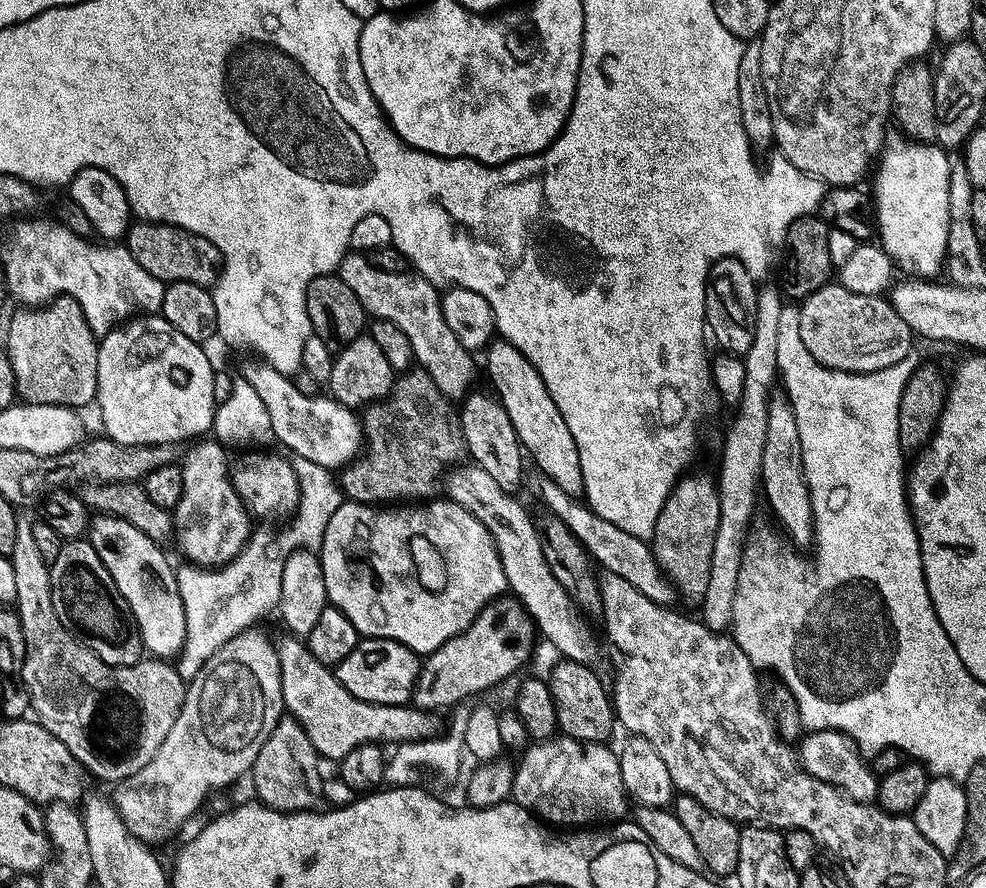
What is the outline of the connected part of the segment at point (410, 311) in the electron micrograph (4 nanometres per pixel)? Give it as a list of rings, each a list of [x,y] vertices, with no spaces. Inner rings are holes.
[[[364,254],[345,256],[344,261],[340,263],[338,274],[342,282],[346,282],[346,286],[350,286],[354,294],[358,294],[358,302],[362,302],[362,306],[372,320],[394,322],[394,326],[399,326],[406,333],[406,338],[410,338],[410,346],[414,346],[415,363],[423,372],[430,374],[430,378],[434,378],[434,383],[438,385],[438,390],[442,390],[442,394],[446,394],[453,402],[463,401],[469,395],[473,387],[471,384],[476,380],[476,364],[472,361],[475,359],[473,353],[467,352],[462,342],[454,338],[454,330],[446,326],[446,318],[442,314],[440,305],[442,296],[437,285],[430,283],[419,274],[386,273],[382,269],[375,269],[368,261],[367,255]]]

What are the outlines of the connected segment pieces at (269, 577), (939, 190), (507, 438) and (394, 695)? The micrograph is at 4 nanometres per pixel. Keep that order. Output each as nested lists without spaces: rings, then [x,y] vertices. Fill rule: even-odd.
[[[306,464],[306,474],[299,478],[300,502],[298,514],[289,530],[278,541],[256,554],[251,548],[219,569],[205,569],[193,564],[184,564],[175,571],[176,585],[186,610],[187,637],[176,662],[178,672],[189,684],[201,673],[206,661],[222,646],[242,632],[255,627],[262,618],[279,609],[284,564],[294,553],[305,550],[318,552],[324,545],[330,519],[344,503],[344,495],[333,473],[324,467]]]
[[[892,138],[885,143],[883,153],[878,160],[878,171],[875,173],[875,176],[877,176],[876,192],[874,191],[874,220],[878,225],[878,236],[881,236],[879,239],[882,241],[884,251],[892,257],[893,261],[895,261],[903,271],[905,268],[906,271],[913,272],[912,276],[916,278],[936,278],[936,275],[940,272],[940,267],[944,264],[944,255],[949,255],[950,252],[948,247],[948,238],[950,235],[950,186],[954,164],[948,161],[947,154],[938,148],[939,146],[933,146],[931,143],[915,143],[907,138],[899,139],[900,140],[895,140],[895,138]]]
[[[473,391],[463,401],[459,409],[467,455],[474,461],[476,467],[486,470],[486,474],[490,474],[490,478],[494,478],[494,482],[498,482],[502,490],[513,494],[519,493],[520,483],[524,480],[526,453],[520,447],[514,422],[510,422],[510,414],[501,406],[495,395],[483,396],[482,393],[475,392]]]
[[[364,638],[354,654],[350,654],[346,662],[336,665],[334,671],[338,682],[342,682],[342,686],[346,686],[350,694],[354,694],[354,698],[367,704],[402,708],[413,703],[416,686],[420,683],[422,660],[405,644],[393,640]]]

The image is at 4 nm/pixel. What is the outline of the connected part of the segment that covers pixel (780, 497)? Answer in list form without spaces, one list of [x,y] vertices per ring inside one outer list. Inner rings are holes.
[[[776,395],[769,401],[766,451],[763,454],[761,476],[765,499],[774,510],[781,524],[788,530],[791,543],[799,549],[808,549],[815,543],[815,516],[808,481],[804,476],[801,434],[797,416],[787,395]]]

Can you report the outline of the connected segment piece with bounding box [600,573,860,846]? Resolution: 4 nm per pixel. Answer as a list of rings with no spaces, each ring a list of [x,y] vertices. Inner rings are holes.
[[[614,573],[600,576],[600,593],[608,640],[620,651],[616,694],[614,690],[619,723],[625,724],[629,733],[643,736],[658,754],[662,754],[662,762],[666,762],[666,770],[670,770],[672,786],[677,793],[692,796],[702,802],[706,810],[735,820],[741,826],[808,832],[820,846],[824,845],[824,836],[856,832],[852,824],[856,824],[860,804],[801,769],[797,753],[780,741],[781,733],[767,712],[756,665],[746,658],[731,635],[712,632],[699,619],[687,620],[671,607],[655,604]],[[736,800],[753,800],[752,808],[740,808]]]

